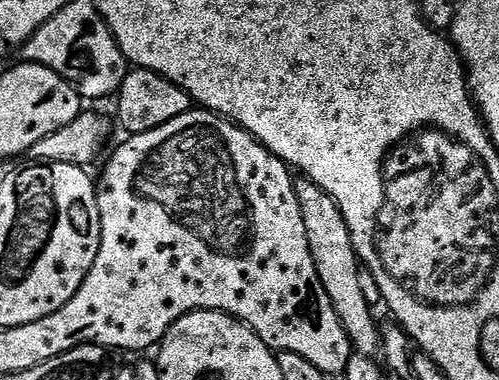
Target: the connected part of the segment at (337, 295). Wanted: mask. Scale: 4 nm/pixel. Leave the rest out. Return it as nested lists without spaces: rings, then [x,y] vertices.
[[[306,178],[295,180],[297,202],[301,206],[301,218],[305,222],[305,235],[309,238],[309,254],[313,254],[313,266],[317,266],[317,278],[333,302],[333,310],[349,338],[352,349],[358,355],[375,358],[381,352],[381,326],[375,322],[373,306],[361,290],[361,261],[355,253],[349,226],[333,198]]]

